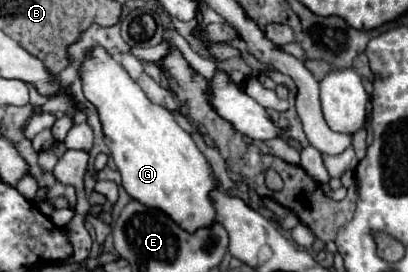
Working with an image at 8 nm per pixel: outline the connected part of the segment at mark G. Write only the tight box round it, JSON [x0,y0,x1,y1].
[79,47,217,233]

